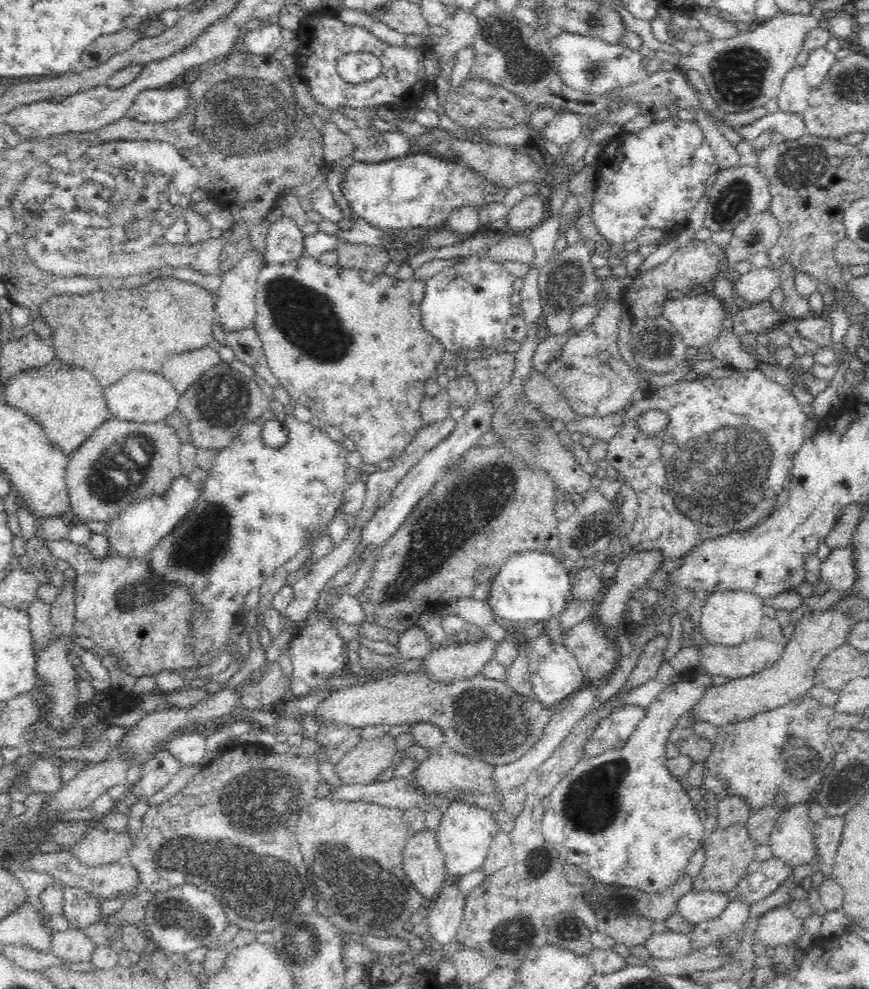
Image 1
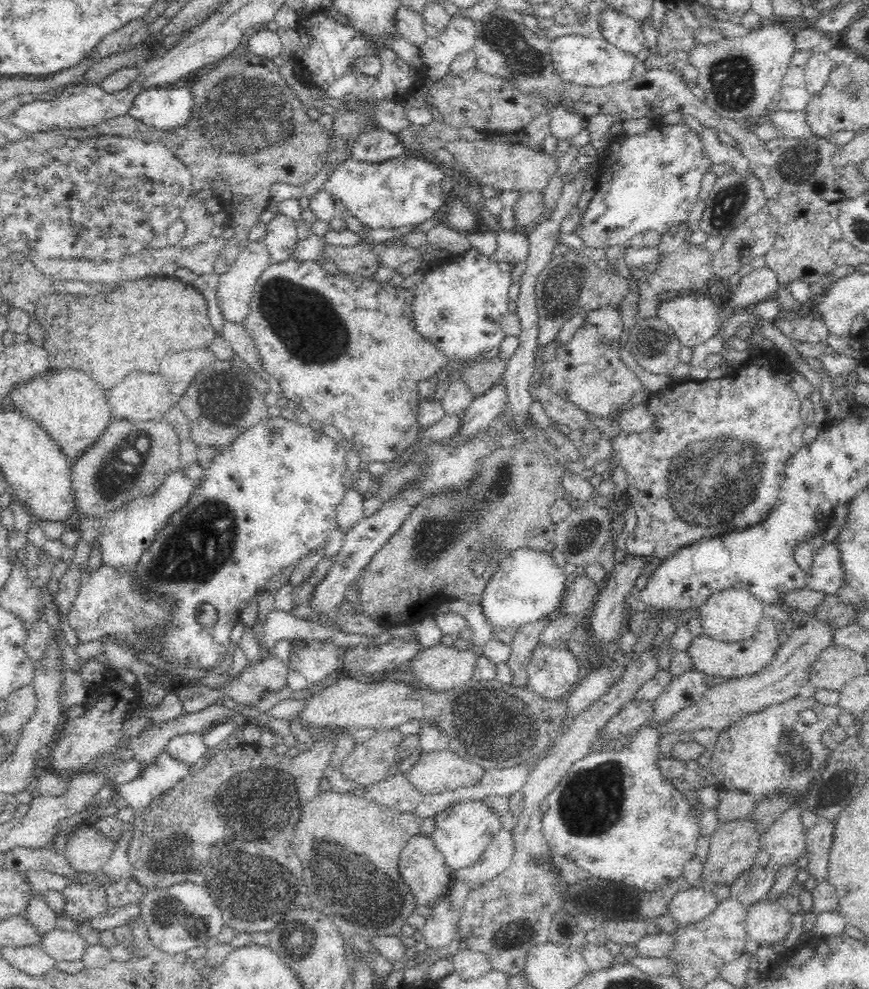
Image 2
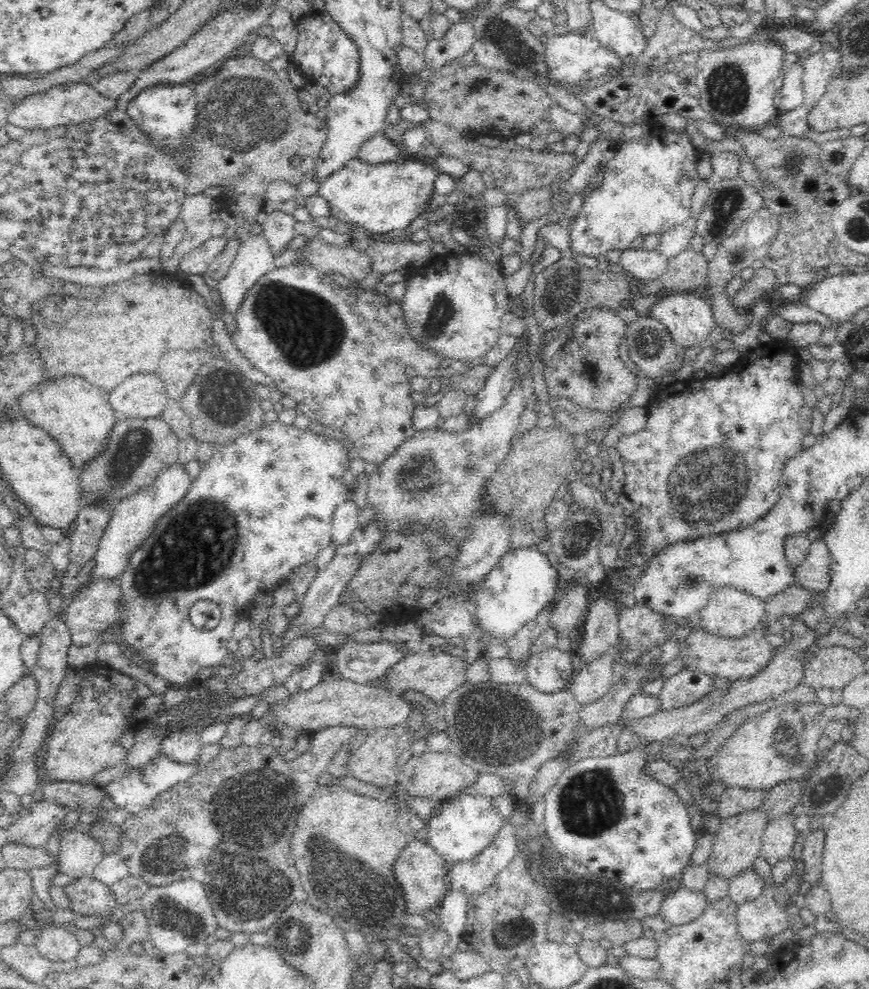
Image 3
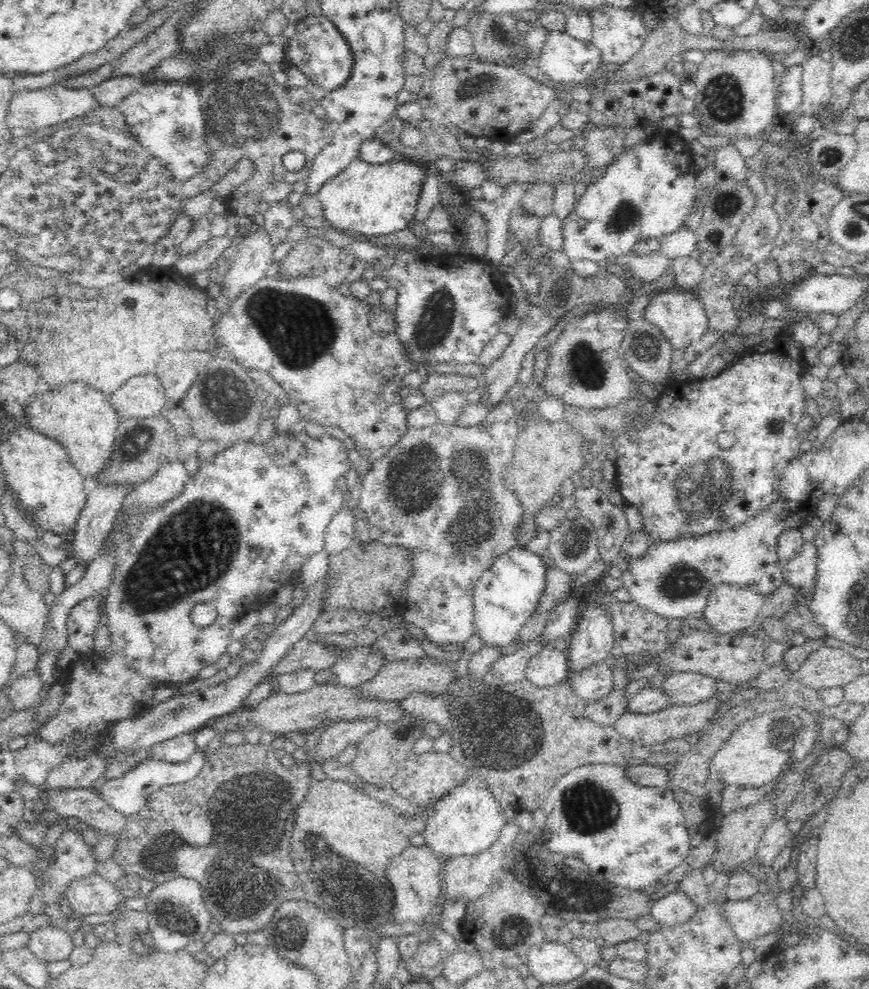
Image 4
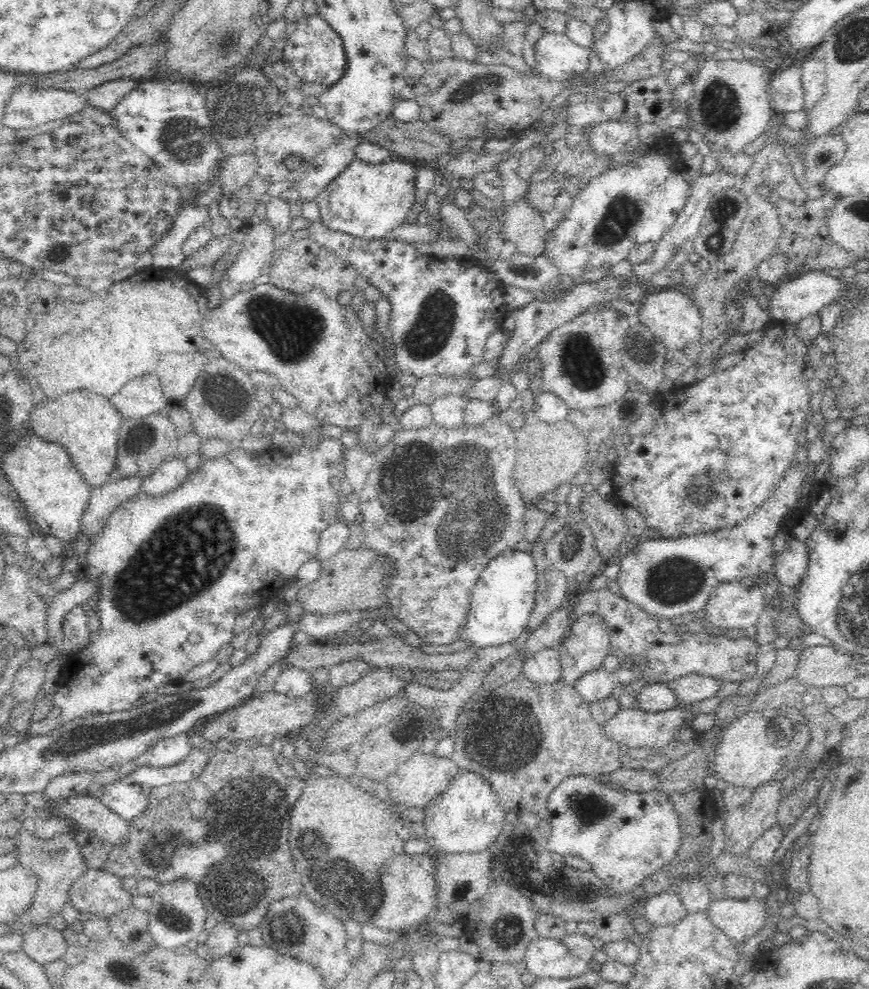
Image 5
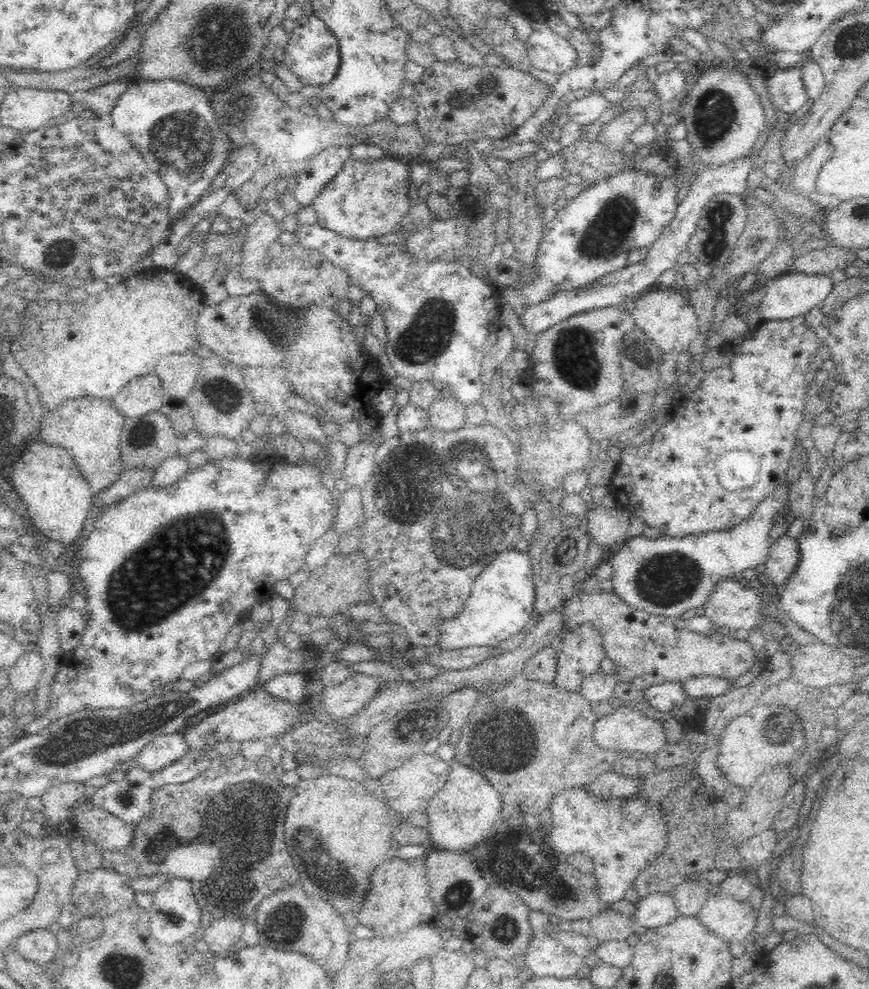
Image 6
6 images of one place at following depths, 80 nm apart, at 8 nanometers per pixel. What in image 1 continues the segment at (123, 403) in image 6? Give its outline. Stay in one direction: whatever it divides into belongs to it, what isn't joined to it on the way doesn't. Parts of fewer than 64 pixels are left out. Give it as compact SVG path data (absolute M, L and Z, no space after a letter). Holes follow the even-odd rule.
M134 370L126 374L120 382L105 388L108 410L112 414L111 417L117 420L130 420L138 423L164 421L166 416L170 416L178 408L178 400L180 400L180 396L174 392L172 384L164 376L150 371Z

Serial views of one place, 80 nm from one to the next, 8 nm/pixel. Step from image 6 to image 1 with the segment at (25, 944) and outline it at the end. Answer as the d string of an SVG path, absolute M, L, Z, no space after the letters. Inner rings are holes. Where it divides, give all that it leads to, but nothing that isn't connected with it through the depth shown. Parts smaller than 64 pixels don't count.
M66 929L65 932L52 931L52 954L70 963L90 962L92 953L98 946L80 929Z

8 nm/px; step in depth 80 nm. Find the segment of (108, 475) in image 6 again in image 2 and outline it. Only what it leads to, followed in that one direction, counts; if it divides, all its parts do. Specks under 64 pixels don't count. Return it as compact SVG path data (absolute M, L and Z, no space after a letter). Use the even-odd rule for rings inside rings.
M49 368L14 388L10 398L13 408L48 432L71 465L86 455L110 426L110 408L104 390L81 370Z

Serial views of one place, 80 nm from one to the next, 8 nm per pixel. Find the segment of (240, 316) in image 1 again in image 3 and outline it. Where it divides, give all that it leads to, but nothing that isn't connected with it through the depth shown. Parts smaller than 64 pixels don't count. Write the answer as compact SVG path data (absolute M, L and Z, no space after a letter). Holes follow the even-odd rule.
M263 233L250 235L241 241L230 270L218 281L215 289L228 313L237 315L254 283L274 269L275 257Z

